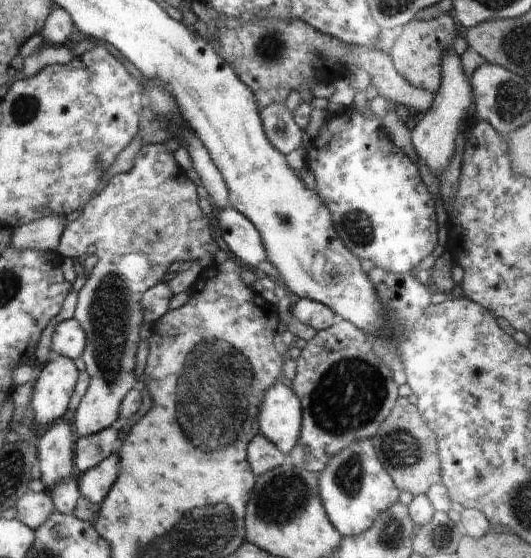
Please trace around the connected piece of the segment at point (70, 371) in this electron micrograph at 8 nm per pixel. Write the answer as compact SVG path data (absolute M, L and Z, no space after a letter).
M54 354L34 381L31 408L40 433L63 418L78 381L78 370L70 358Z

